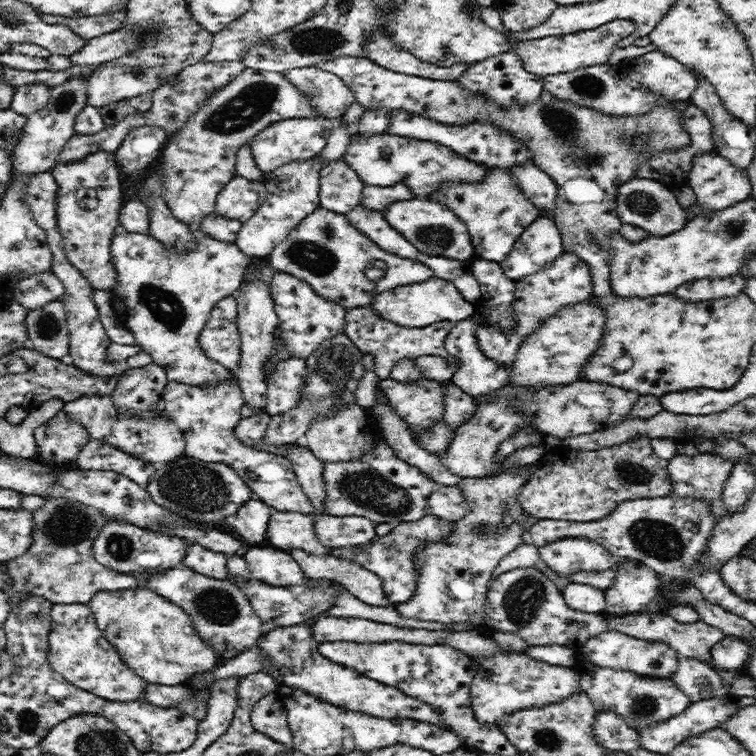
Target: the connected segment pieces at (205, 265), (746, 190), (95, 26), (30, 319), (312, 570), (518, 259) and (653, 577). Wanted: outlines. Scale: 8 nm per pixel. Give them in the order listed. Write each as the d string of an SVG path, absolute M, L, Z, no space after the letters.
M196 224L189 229L196 246L192 250L176 251L145 234L131 233L121 226L116 228L110 244L114 267L118 271L118 284L112 288L112 310L117 321L132 332L135 344L150 355L154 363L163 367L169 382L192 388L218 388L225 381L237 382L237 376L234 371L206 356L199 343L199 336L218 301L238 291L246 277L244 272L248 259L235 242L213 239L208 233L202 233Z
M716 150L706 152L706 155L699 155L692 160L688 183L696 193L697 204L700 208L710 211L719 211L727 206L736 204L738 201L752 197L751 182L747 171L737 166L732 166Z
M116 9L113 13L100 16L64 17L39 13L39 18L46 24L63 24L72 28L76 34L86 40L106 35L121 29L126 22L126 9Z
M62 300L44 304L42 308L30 309L26 316L29 346L54 359L61 359L68 355L70 340L67 330L67 318L66 303Z
M292 548L289 553L298 561L305 578L328 579L337 582L356 598L374 606L391 606L384 595L379 576L362 565L336 557L332 553L314 555L302 549Z
M540 215L521 234L500 265L504 274L516 281L546 268L564 252L558 226L550 217Z
M628 559L628 564L616 571L612 587L605 591L604 614L624 616L643 612L659 594L660 578L653 570Z

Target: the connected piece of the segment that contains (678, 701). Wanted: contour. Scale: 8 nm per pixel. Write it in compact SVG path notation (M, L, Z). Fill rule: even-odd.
M591 661L576 663L573 667L578 674L580 690L584 691L600 711L612 711L622 716L634 730L654 725L684 712L690 706L689 696L674 683L673 678L650 676L628 669L601 667Z

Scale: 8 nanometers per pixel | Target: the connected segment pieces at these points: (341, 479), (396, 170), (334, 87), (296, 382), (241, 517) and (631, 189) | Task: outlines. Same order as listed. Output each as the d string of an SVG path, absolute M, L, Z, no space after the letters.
M378 437L374 452L360 460L323 463L326 489L326 514L363 516L375 525L389 523L396 528L402 522L414 522L427 514L426 504L437 485L418 467L396 457L394 450Z
M352 132L350 148L343 158L364 182L375 187L394 187L394 184L403 183L413 197L428 199L444 182L482 182L486 174L490 174L490 167L462 158L440 143L430 144L429 140L388 134L374 135L374 140L366 140L366 137L369 136Z
M310 66L293 68L283 73L290 83L310 97L310 103L327 120L342 117L353 102L356 102L353 91L333 72Z
M291 356L282 360L268 380L265 411L274 416L292 408L299 400L304 382L305 359Z
M253 497L238 510L236 516L231 520L230 526L235 534L240 530L238 537L243 541L262 546L265 544L270 516L269 506Z
M637 176L622 184L616 196L616 204L622 223L638 225L657 237L681 231L689 222L688 211L678 203L672 187L652 179L640 179Z

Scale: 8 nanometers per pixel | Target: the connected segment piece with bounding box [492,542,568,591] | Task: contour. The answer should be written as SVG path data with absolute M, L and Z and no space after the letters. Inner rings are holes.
M520 543L512 552L502 557L500 564L498 564L496 570L494 570L494 580L500 573L508 572L510 569L520 567L538 567L538 570L544 572L548 578L552 579L552 582L556 584L558 590L562 591L567 585L568 581L564 581L554 572L550 570L542 559L539 557L539 547L533 544Z

